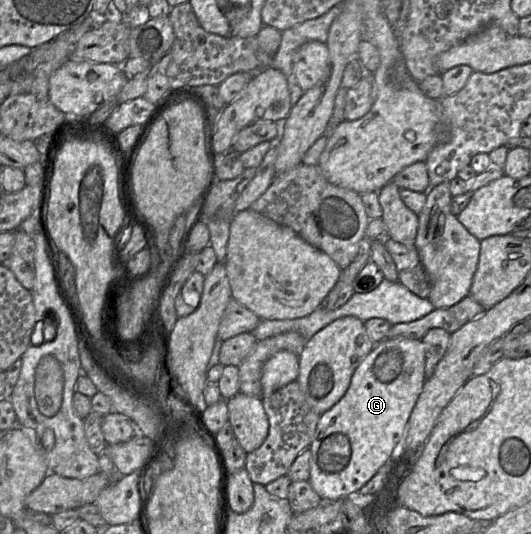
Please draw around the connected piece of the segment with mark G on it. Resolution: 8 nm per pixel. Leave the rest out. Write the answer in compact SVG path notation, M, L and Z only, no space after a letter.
M393 338L376 343L356 368L345 395L317 423L309 445L309 483L322 500L343 500L356 495L387 462L400 457L400 447L425 378L424 343Z

